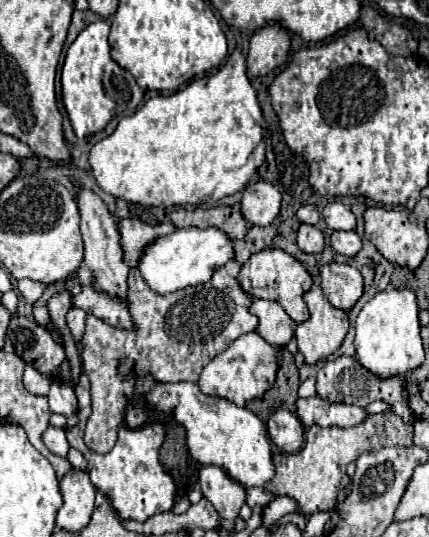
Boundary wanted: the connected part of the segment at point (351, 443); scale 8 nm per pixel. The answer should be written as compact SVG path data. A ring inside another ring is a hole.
M394 411L382 415L370 415L360 425L340 429L340 427L318 427L312 425L308 429L308 441L304 435L302 449L294 455L276 453L272 457L275 465L274 479L270 479L264 487L274 495L292 497L304 515L312 515L316 511L326 511L336 505L338 485L350 461L356 461L364 451L378 451L384 445L412 445L412 423L404 423L396 417Z

